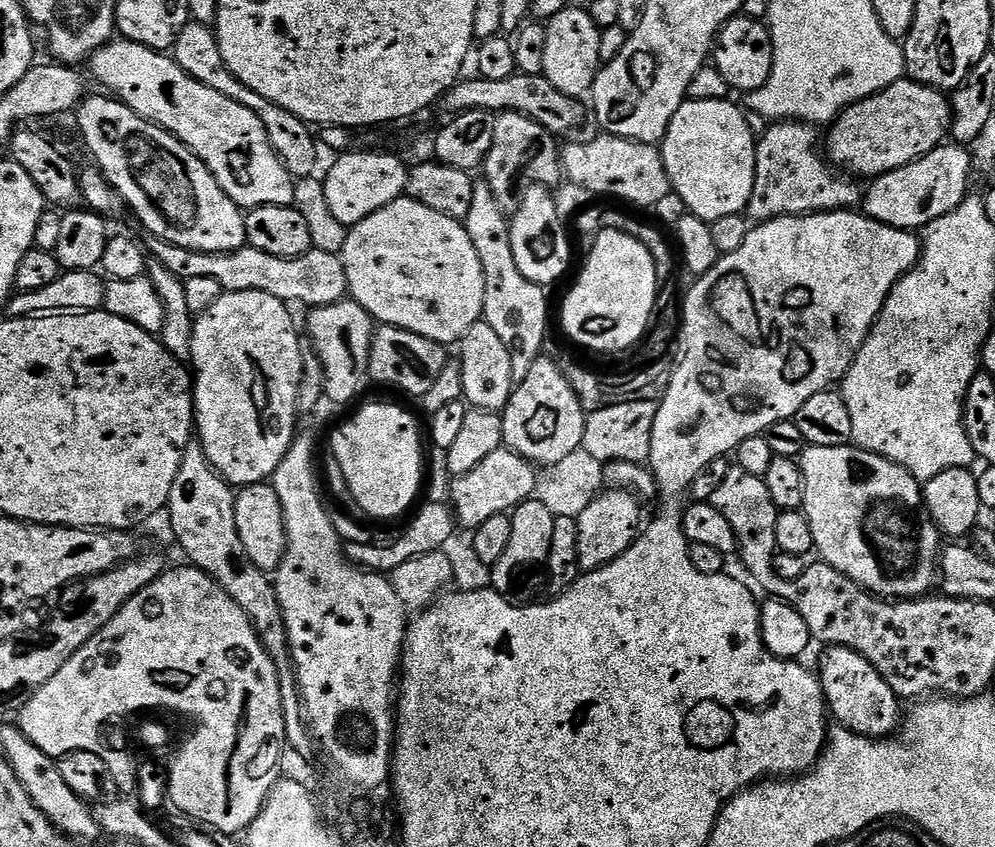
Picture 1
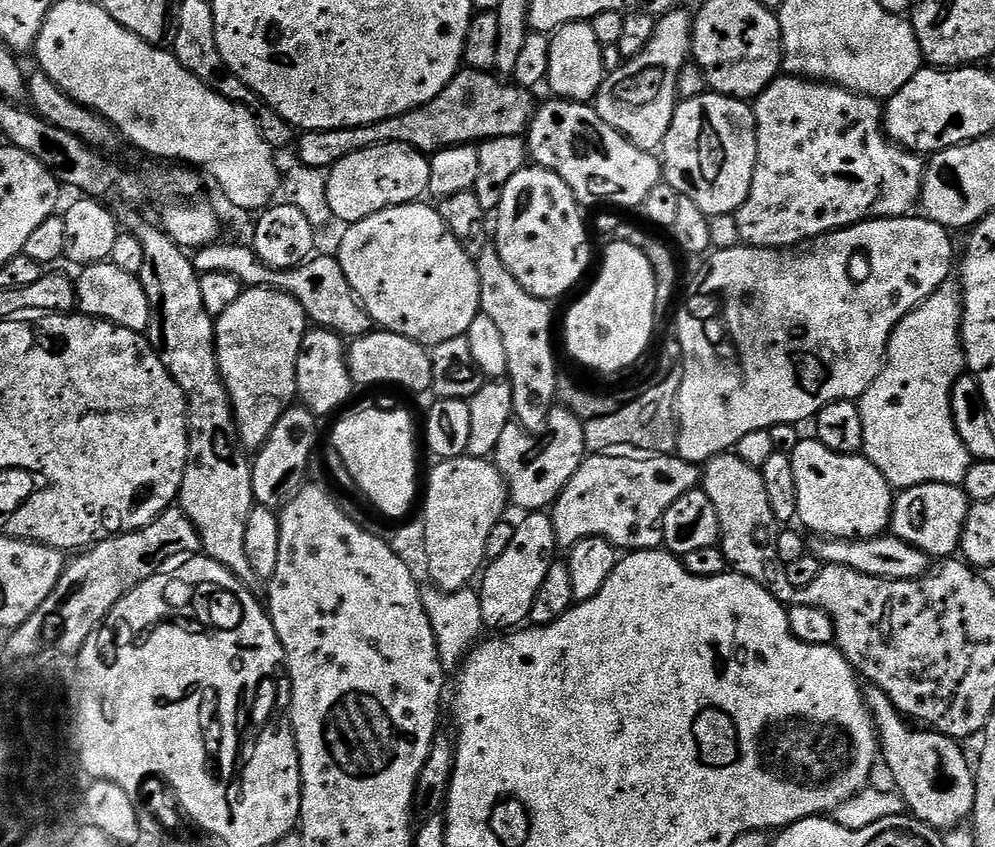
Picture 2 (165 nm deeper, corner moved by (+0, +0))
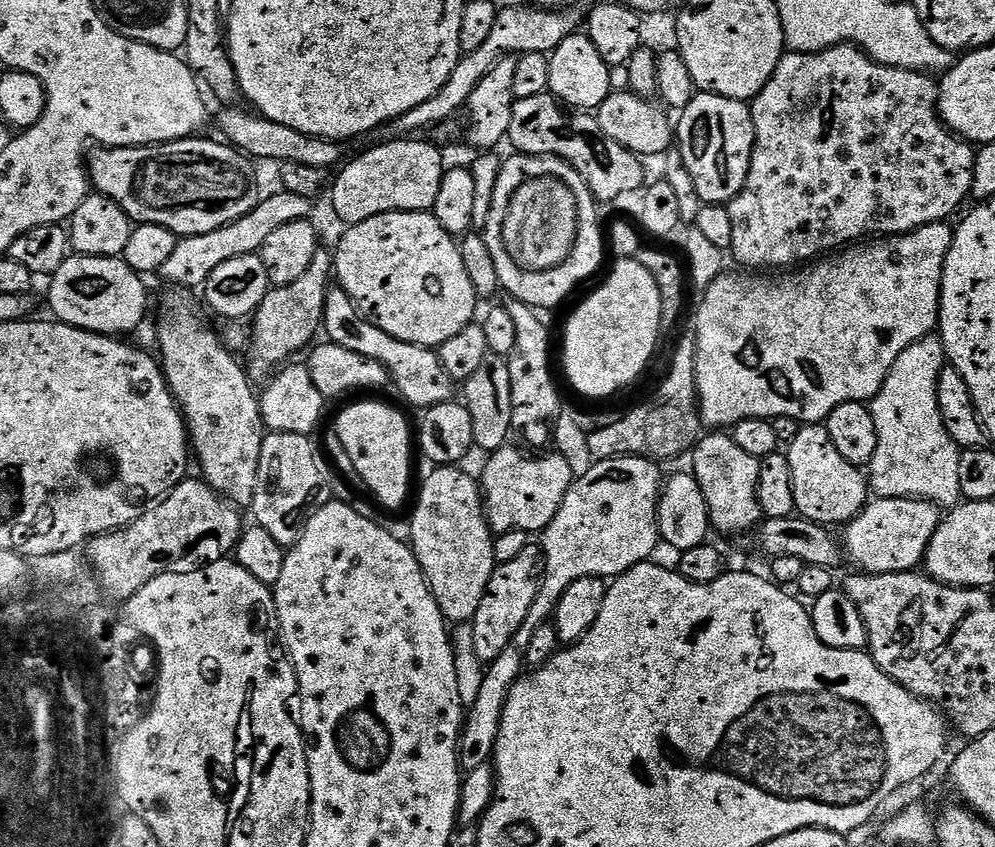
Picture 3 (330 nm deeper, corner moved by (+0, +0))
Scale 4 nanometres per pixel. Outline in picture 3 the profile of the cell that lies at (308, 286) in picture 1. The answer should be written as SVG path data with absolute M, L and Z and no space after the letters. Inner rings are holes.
M339 286L329 287L324 303L323 331L328 331L327 339L331 343L342 346L346 350L354 350L354 354L362 354L374 362L378 362L387 370L391 383L416 407L416 410L432 408L435 404L446 404L457 395L458 381L446 374L446 366L442 366L439 355L433 349L423 348L410 342L402 342L377 324L372 323L361 312L360 307Z

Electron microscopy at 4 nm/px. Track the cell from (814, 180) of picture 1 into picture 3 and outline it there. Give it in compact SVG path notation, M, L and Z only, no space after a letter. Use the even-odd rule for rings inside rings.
M835 44L833 48L824 48L820 52L789 51L785 54L778 62L770 82L766 82L766 86L750 104L756 141L744 189L726 205L730 210L730 223L734 229L730 256L732 255L744 270L772 270L768 268L784 270L787 269L784 268L787 264L800 266L803 265L800 264L803 260L815 261L833 250L843 249L865 238L901 236L904 232L913 232L931 224L943 224L952 218L948 216L954 215L959 210L960 203L964 199L969 199L977 149L944 126L938 111L939 98L937 81L929 73L880 64L864 49L854 44Z

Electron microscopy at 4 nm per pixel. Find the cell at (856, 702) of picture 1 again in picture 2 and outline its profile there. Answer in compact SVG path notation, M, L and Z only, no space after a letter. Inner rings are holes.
M878 687L867 689L866 699L872 709L880 738L882 760L888 763L895 791L904 799L907 811L937 830L951 830L963 825L972 815L976 777L959 743L935 730L908 728L909 721Z

